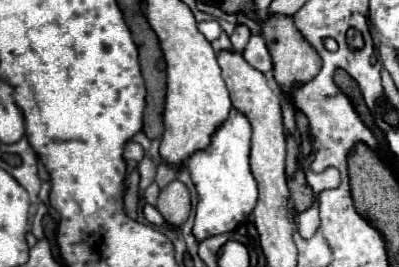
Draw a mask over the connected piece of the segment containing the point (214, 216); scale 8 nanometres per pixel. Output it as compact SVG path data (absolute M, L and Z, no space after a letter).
M231 109L231 115L211 135L211 143L205 149L195 151L187 159L191 179L199 193L199 205L193 225L193 235L197 237L197 241L233 231L253 211L257 203L257 183L249 169L249 141L251 125L247 117Z

